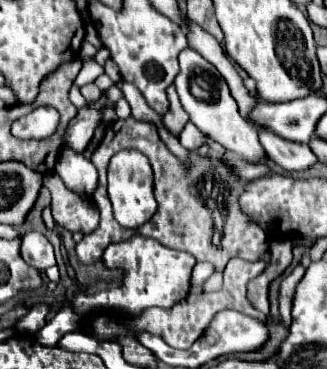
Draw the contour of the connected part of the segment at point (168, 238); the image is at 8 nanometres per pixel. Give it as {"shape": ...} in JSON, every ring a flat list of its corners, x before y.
{"shape":[[117,119,107,127,105,141,95,149,91,161,99,171,99,187,95,191,95,205,100,212,97,229,83,236,75,245,75,253,81,265,91,265,101,261,101,255,109,243,117,243,129,239,135,231,123,229,113,219,113,209,107,193,107,169,111,157,121,151,121,147,133,147,147,155,153,173,155,173,155,199,157,213,145,223,139,233,143,237,151,237,169,249,179,249,193,253,197,261,209,261,215,265,215,271,223,271,229,259,241,257,245,261,257,261,267,251,265,233,257,229,257,225,245,225,241,221,241,211,237,209,237,193,241,193,241,179,237,179,215,155,199,157,191,153,193,169,185,171,173,153,165,153,165,143,159,139,157,127,145,121]]}

